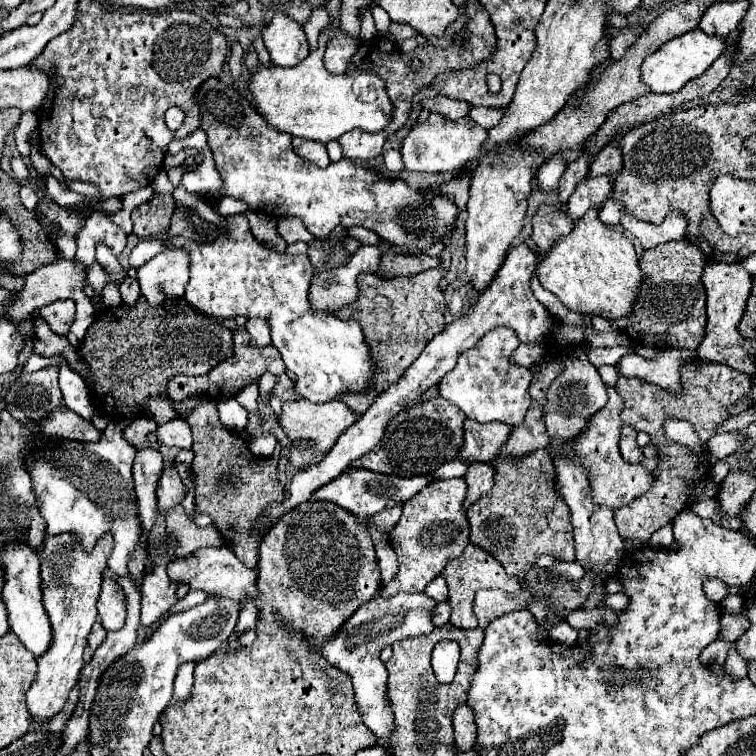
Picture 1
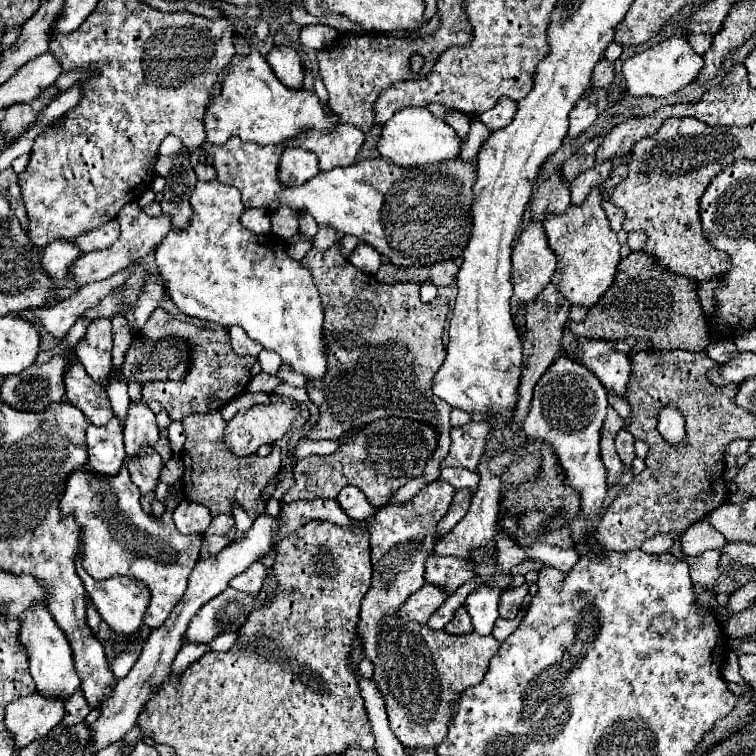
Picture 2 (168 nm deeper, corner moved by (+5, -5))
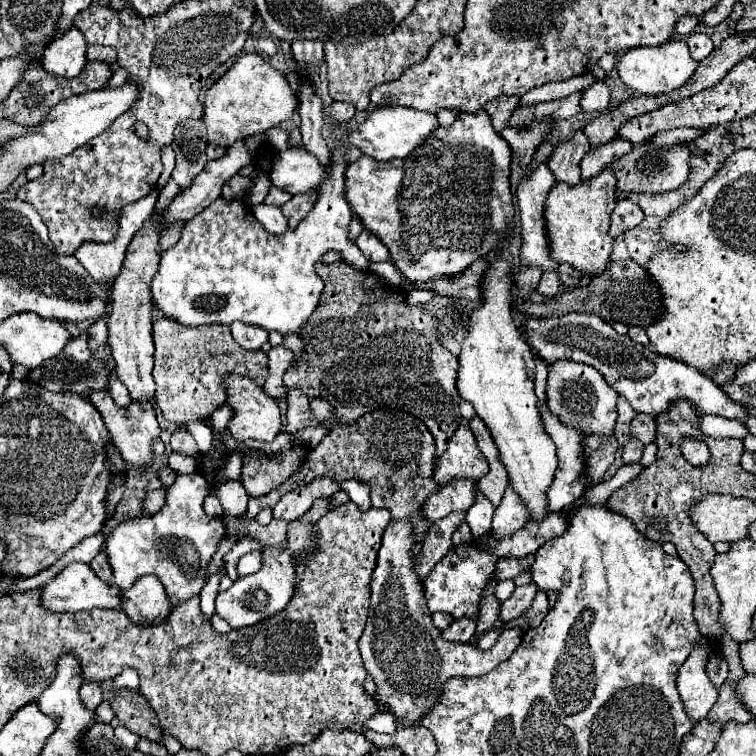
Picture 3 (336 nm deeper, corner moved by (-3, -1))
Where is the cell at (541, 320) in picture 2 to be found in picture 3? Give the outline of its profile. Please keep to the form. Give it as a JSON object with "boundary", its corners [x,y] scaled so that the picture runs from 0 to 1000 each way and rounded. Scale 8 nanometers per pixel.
{"boundary":[[[720,358],[720,364],[717,364],[717,369],[714,369],[714,374],[712,374],[712,382],[709,382],[714,390],[720,390],[720,393],[725,393],[725,396],[730,396],[730,393],[735,393],[735,390],[741,390],[741,388],[746,388],[749,385],[749,380],[741,374],[741,369],[738,369],[738,361],[735,358]]]}

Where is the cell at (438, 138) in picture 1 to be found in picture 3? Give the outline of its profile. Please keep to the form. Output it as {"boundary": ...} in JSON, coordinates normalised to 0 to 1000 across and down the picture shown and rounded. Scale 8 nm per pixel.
{"boundary":[[[500,142],[492,149],[487,149],[484,160],[476,165],[476,171],[442,171],[439,179],[450,184],[452,189],[466,189],[479,197],[481,205],[489,205],[500,213],[513,213],[519,208],[537,208],[550,194],[561,192],[571,173],[579,171],[579,157],[574,149],[566,147],[550,147],[540,142]]]}

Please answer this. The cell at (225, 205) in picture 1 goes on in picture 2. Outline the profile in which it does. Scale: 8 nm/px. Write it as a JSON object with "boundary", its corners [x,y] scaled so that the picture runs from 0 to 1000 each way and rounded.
{"boundary":[[[325,276],[320,284],[320,298],[339,311],[357,308],[357,282],[349,276]]]}

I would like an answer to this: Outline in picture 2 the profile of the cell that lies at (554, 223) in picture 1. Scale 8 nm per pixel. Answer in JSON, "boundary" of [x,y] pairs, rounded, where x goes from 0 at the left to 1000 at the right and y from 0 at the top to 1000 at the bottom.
{"boundary":[[[743,226],[720,237],[704,263],[704,290],[717,292],[722,282],[746,282],[754,271],[754,245],[746,242]]]}

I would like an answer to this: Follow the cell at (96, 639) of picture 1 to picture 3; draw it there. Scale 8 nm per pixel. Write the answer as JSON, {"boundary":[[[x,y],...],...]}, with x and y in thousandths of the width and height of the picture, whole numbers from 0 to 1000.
{"boundary":[[[138,729],[127,737],[127,742],[122,742],[122,745],[119,745],[119,750],[124,753],[124,758],[127,758],[127,761],[132,761],[132,766],[138,766],[138,771],[151,774],[151,766],[148,766],[148,753],[143,750],[143,739],[140,739]]]}

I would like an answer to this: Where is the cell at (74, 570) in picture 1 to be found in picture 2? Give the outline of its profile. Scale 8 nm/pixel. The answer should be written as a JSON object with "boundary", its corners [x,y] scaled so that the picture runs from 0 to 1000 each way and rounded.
{"boundary":[[[50,917],[26,922],[8,935],[5,962],[16,972],[19,991],[32,991],[37,983],[63,972],[85,946],[85,930],[61,925]]]}

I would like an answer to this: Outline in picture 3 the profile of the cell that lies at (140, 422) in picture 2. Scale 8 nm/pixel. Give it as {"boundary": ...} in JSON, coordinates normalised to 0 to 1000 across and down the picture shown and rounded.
{"boundary":[[[204,279],[204,284],[190,295],[190,300],[177,311],[175,321],[169,324],[167,343],[161,351],[161,358],[151,374],[151,401],[148,414],[143,419],[143,438],[146,438],[146,459],[148,472],[153,478],[153,491],[159,496],[159,504],[172,517],[172,525],[177,533],[198,530],[204,533],[204,501],[201,501],[201,385],[198,374],[206,364],[212,335],[206,332],[206,321],[212,311],[201,306],[198,295],[209,295],[212,282]]]}

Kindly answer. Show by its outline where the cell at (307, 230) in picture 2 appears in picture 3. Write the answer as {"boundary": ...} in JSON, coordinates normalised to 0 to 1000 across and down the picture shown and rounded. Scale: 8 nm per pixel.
{"boundary":[[[402,194],[370,200],[357,226],[360,245],[389,258],[415,253],[418,247],[423,247],[426,237],[429,221],[418,210],[418,205],[407,202]]]}

